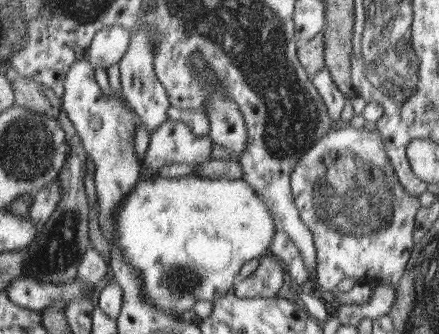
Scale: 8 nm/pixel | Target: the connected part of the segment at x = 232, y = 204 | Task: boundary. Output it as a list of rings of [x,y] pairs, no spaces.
[[[197,175],[187,176],[184,178],[166,179],[159,176],[153,178],[144,177],[142,182],[134,184],[134,188],[130,190],[130,194],[124,198],[122,206],[116,210],[114,216],[115,236],[117,236],[117,246],[122,249],[124,259],[134,267],[134,271],[140,273],[142,281],[144,281],[144,293],[148,295],[148,301],[152,305],[156,305],[158,309],[162,309],[166,315],[179,318],[180,313],[193,309],[198,300],[209,300],[214,302],[218,295],[224,295],[226,291],[233,290],[235,282],[239,279],[240,268],[252,258],[263,258],[268,255],[268,249],[272,244],[275,235],[275,222],[272,213],[268,211],[266,203],[260,199],[260,195],[250,187],[250,185],[242,180],[209,180]]]

